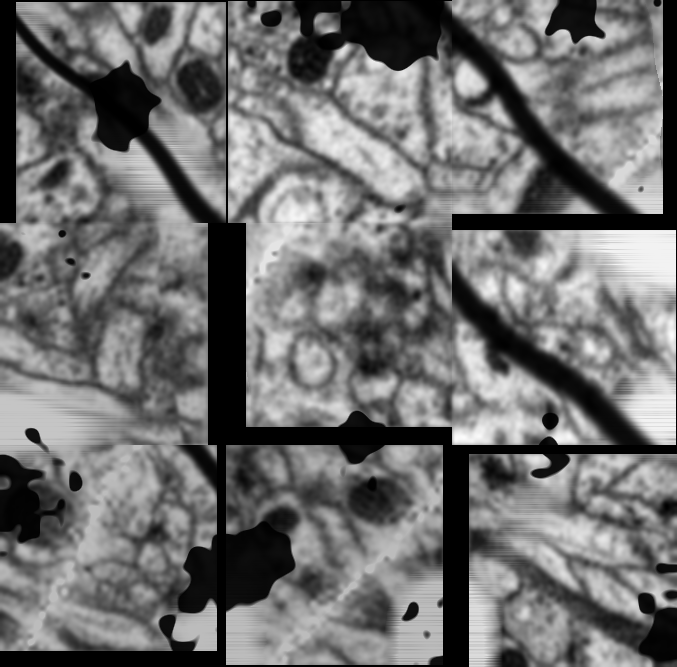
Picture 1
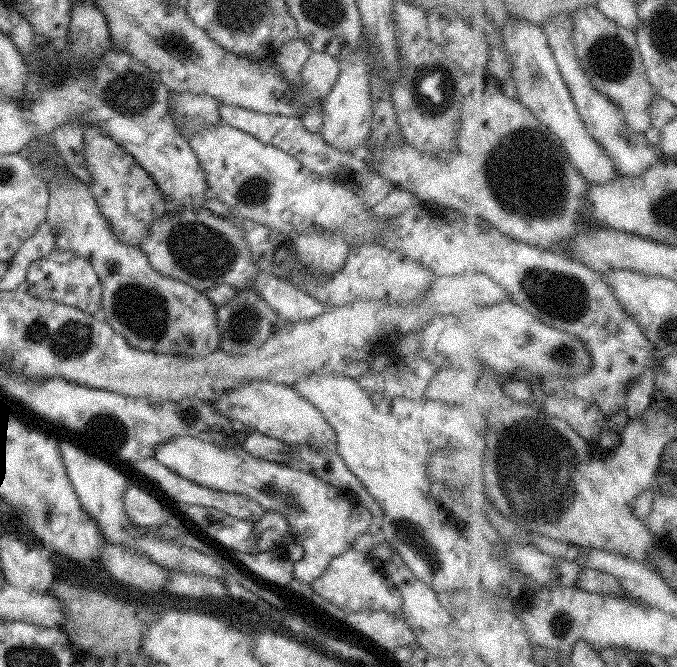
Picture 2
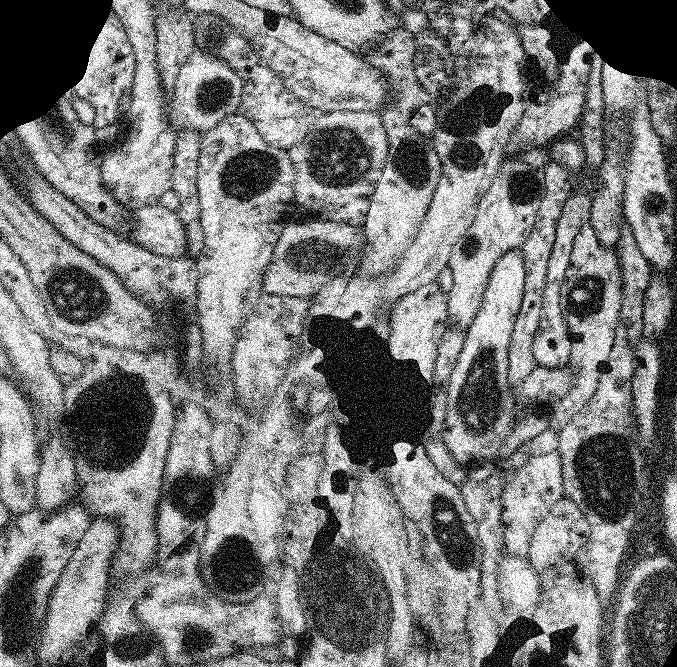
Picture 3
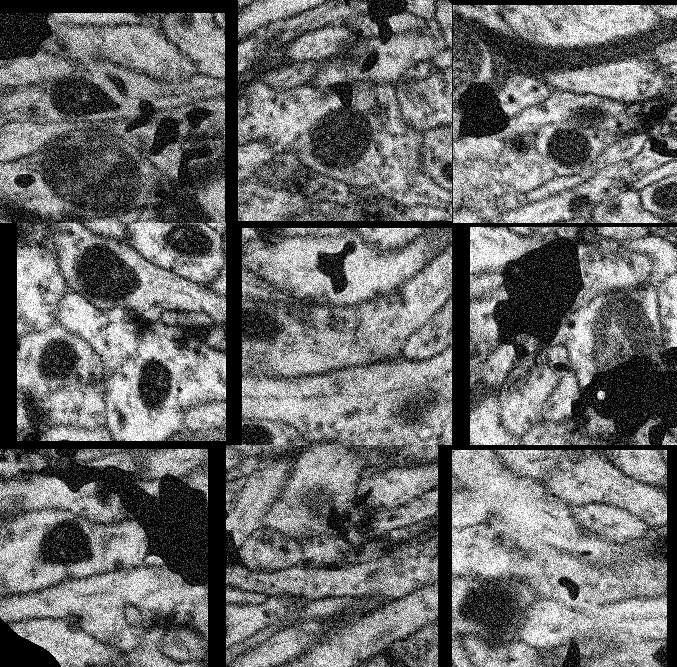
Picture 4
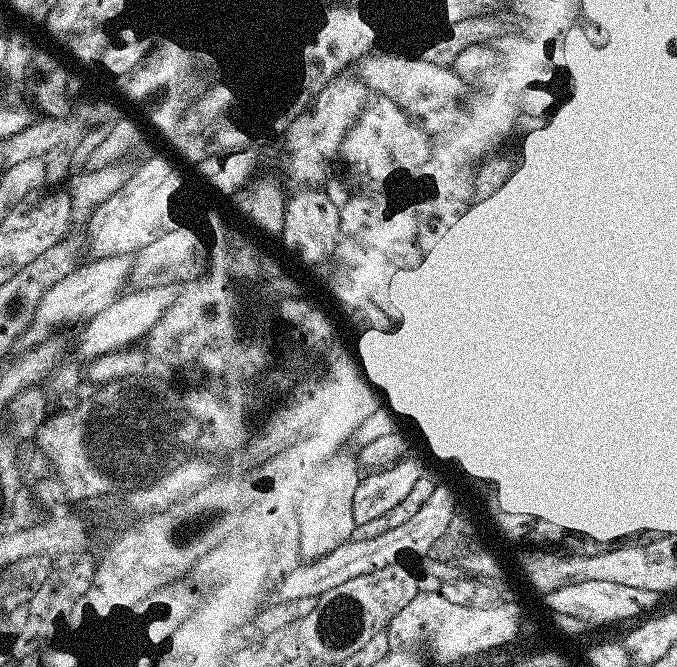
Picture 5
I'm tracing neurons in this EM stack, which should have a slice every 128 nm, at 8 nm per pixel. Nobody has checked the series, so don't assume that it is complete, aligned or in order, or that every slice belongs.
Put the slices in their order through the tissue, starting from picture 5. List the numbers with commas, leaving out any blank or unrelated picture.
5, 4, 3, 2, 1

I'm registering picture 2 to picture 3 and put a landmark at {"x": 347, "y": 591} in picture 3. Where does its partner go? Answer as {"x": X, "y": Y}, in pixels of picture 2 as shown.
{"x": 532, "y": 468}

